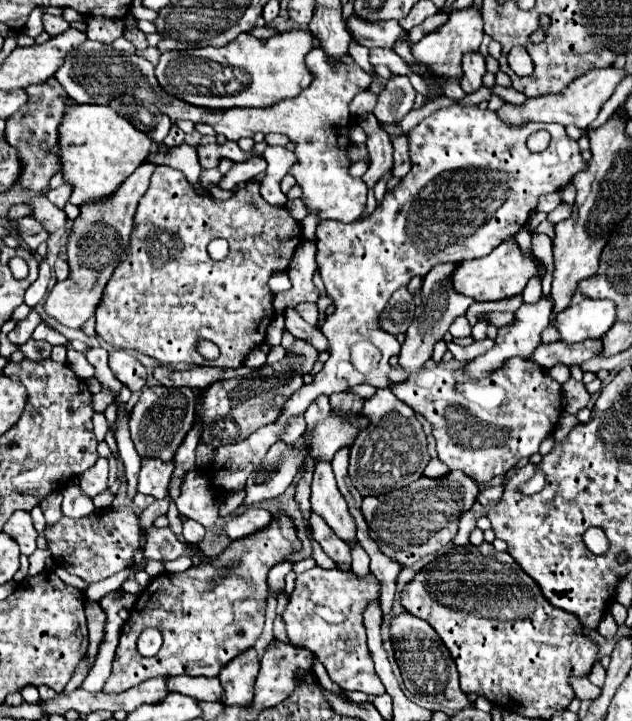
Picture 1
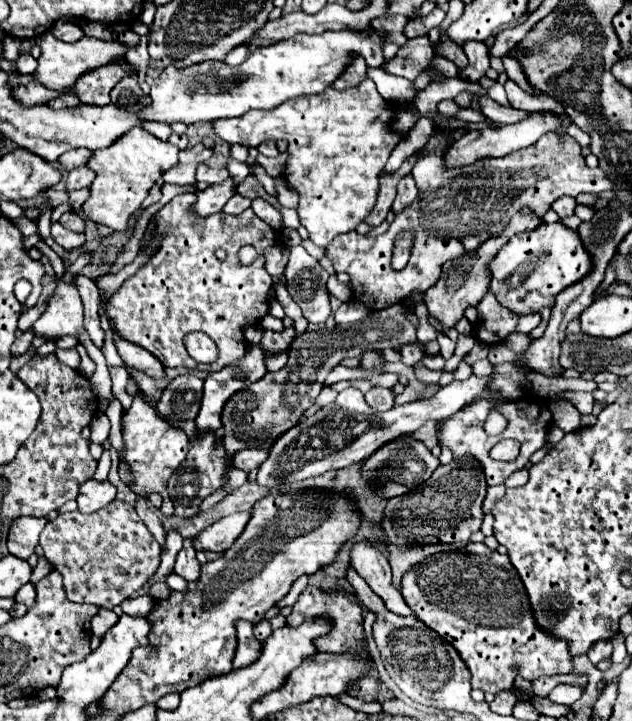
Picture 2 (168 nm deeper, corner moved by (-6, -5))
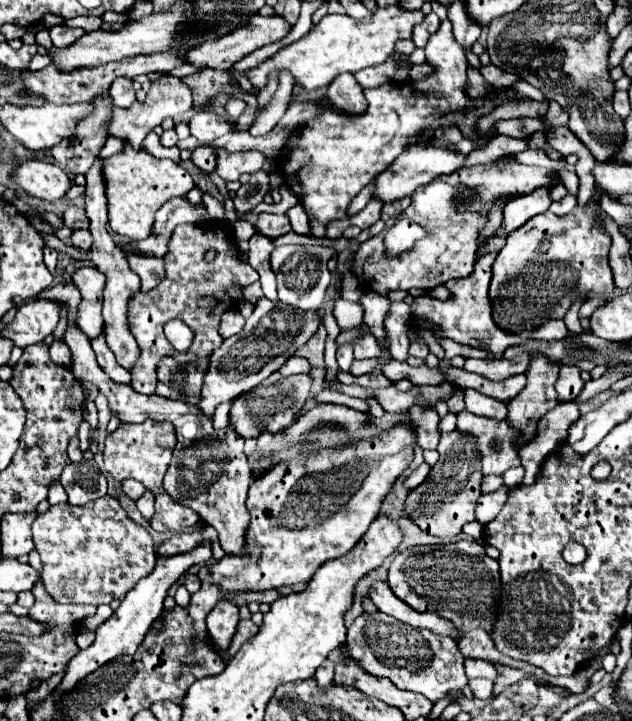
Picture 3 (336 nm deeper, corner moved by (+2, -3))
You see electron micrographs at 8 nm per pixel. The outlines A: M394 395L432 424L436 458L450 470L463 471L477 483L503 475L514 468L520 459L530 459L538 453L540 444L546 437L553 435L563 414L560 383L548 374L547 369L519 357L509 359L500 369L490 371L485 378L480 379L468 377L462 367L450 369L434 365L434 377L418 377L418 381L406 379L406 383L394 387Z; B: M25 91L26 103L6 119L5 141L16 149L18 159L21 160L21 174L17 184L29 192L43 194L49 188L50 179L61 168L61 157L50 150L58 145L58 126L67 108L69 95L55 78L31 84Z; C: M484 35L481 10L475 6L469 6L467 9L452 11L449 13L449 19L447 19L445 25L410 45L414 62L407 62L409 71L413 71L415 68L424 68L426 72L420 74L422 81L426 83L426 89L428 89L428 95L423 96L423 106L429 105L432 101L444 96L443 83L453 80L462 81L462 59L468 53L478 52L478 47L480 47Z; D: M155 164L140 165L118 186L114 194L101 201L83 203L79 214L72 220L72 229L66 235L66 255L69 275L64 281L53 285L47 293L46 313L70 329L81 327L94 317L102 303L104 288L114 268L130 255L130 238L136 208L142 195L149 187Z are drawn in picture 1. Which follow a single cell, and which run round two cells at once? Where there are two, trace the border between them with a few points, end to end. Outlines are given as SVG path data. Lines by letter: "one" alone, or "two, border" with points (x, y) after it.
A: one
B: one
C: one
D: one

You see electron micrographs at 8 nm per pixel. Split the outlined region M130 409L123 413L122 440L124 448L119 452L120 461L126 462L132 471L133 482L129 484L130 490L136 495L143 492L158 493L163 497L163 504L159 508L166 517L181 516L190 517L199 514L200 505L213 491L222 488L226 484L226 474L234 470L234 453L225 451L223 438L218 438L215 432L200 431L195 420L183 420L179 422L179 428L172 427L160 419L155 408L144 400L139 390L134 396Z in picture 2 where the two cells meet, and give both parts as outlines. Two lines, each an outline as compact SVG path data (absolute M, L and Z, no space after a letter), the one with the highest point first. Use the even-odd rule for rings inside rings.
M140 390L133 396L131 405L130 409L123 413L121 425L124 448L119 452L120 461L126 462L132 471L133 482L129 484L130 490L136 495L143 492L161 494L163 504L159 510L166 517L173 517L175 509L167 492L167 483L174 471L180 470L186 460L191 442L181 428L172 427L159 418L155 408L150 407L150 403L144 400Z
M195 420L180 421L179 428L188 435L191 446L180 470L174 471L172 477L168 479L167 492L172 499L175 515L190 517L199 514L202 501L226 484L226 474L236 466L234 466L234 453L225 451L223 438L218 438L215 432L200 431Z

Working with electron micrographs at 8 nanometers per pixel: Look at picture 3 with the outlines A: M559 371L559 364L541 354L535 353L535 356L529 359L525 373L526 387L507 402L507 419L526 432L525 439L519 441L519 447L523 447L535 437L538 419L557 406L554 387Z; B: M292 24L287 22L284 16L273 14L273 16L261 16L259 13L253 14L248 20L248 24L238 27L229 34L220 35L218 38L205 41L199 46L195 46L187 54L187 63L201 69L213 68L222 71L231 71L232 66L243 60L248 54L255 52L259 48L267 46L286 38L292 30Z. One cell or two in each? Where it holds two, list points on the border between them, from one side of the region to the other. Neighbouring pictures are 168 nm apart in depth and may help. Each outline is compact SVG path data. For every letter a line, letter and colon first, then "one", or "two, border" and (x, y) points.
A: one
B: one

